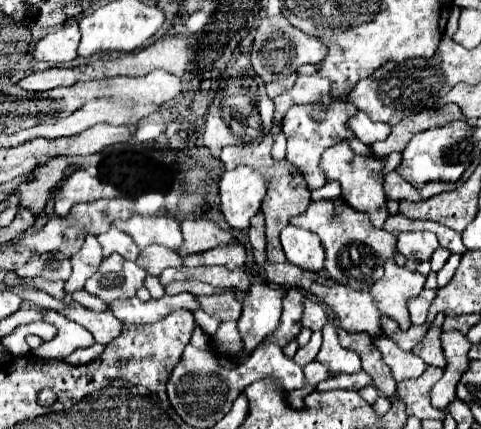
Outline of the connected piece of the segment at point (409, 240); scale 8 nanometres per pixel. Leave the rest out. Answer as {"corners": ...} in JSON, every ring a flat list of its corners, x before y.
{"corners":[[400,232,398,234,398,250,406,256,406,260,430,260,434,250,438,248,438,238,432,232]]}

